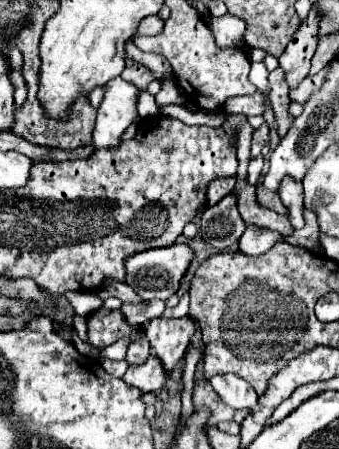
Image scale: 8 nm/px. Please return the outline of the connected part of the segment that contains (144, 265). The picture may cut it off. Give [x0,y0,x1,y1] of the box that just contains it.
[126,243,192,299]

